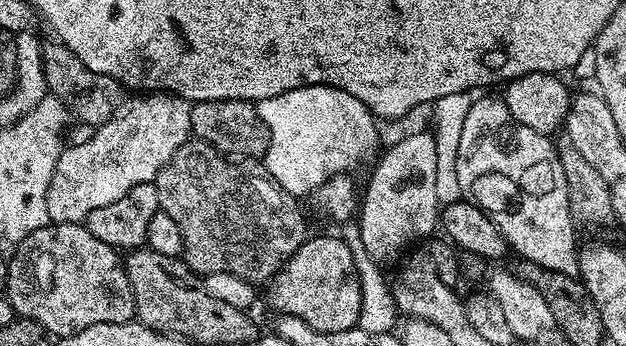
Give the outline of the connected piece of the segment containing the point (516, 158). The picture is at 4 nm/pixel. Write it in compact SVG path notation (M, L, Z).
M473 98L458 137L456 176L461 196L484 211L519 258L529 259L534 261L534 265L542 265L558 273L577 274L578 242L572 228L574 220L566 189L566 173L562 173L562 161L556 152L555 142L549 136L530 129L530 125L514 121L503 98Z

